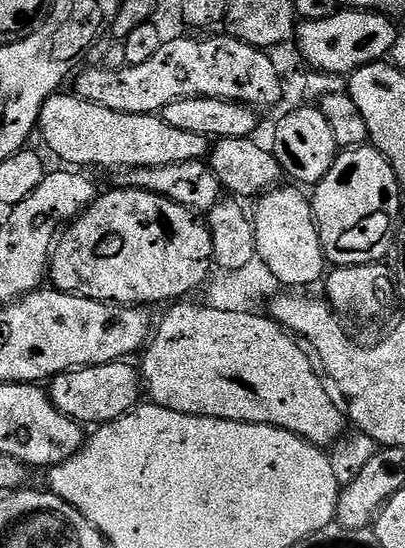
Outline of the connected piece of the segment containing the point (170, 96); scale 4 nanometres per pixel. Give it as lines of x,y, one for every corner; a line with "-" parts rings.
223,37
223,39
174,39
163,42
156,54
144,61
144,65
121,65
115,71
105,71
105,66
94,65
78,79
76,94
78,98
104,105
104,109
112,109
125,115
152,115
161,112
162,108
172,105
177,99
227,99
233,103
245,103
247,107
263,109
274,107
282,99
282,79
274,68
265,50
248,45
239,39

